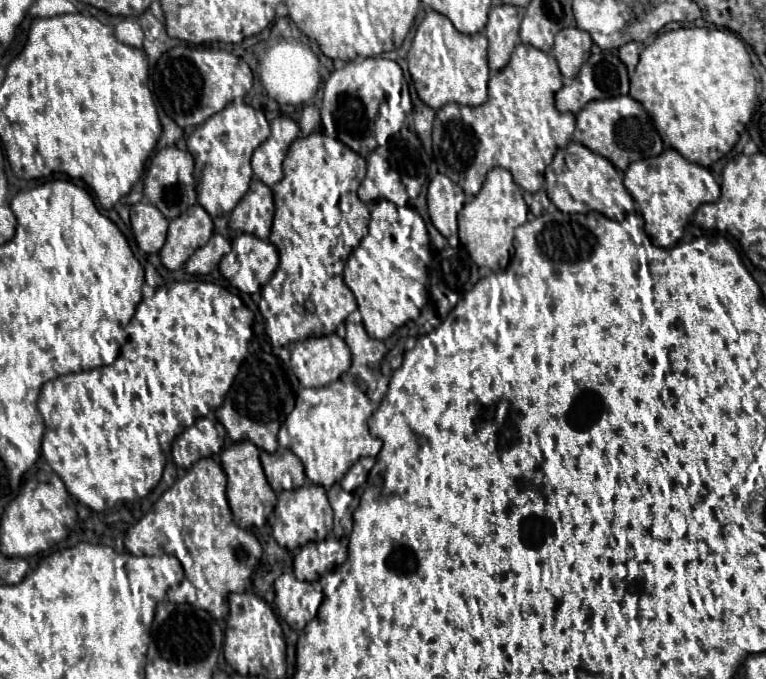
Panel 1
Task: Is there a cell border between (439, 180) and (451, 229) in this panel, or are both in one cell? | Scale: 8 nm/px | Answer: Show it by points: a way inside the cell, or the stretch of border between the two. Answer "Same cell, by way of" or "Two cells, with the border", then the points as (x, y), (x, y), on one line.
Same cell, by way of (446, 183), (451, 215)

